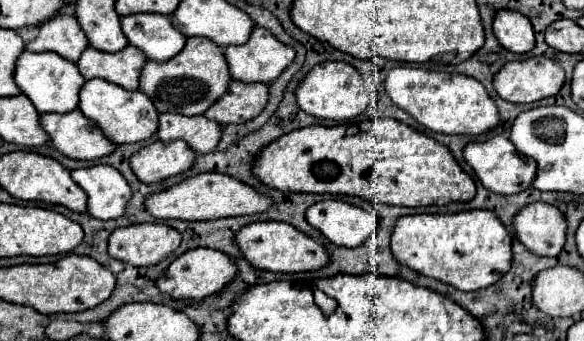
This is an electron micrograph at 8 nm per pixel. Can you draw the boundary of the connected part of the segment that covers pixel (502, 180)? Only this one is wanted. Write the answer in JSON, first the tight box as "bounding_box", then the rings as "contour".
{"bounding_box":[464,134,536,196],"contour":[[[498,134],[486,142],[472,142],[464,148],[464,158],[466,162],[474,168],[476,176],[480,178],[480,182],[484,184],[484,188],[496,192],[496,194],[504,194],[504,196],[510,196],[510,194],[518,194],[518,192],[524,192],[532,186],[534,178],[536,178],[536,162],[532,158],[524,158],[516,148],[514,144]]]}

